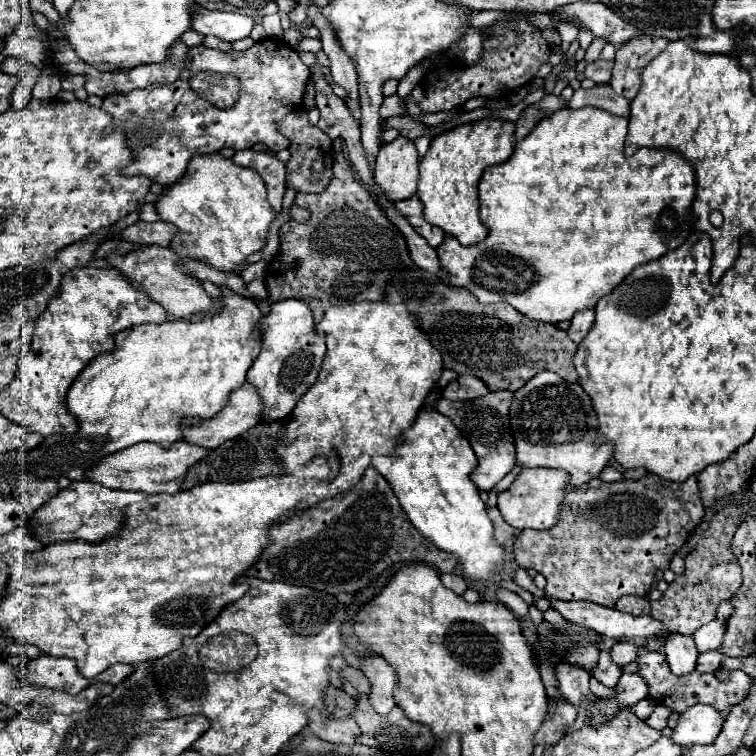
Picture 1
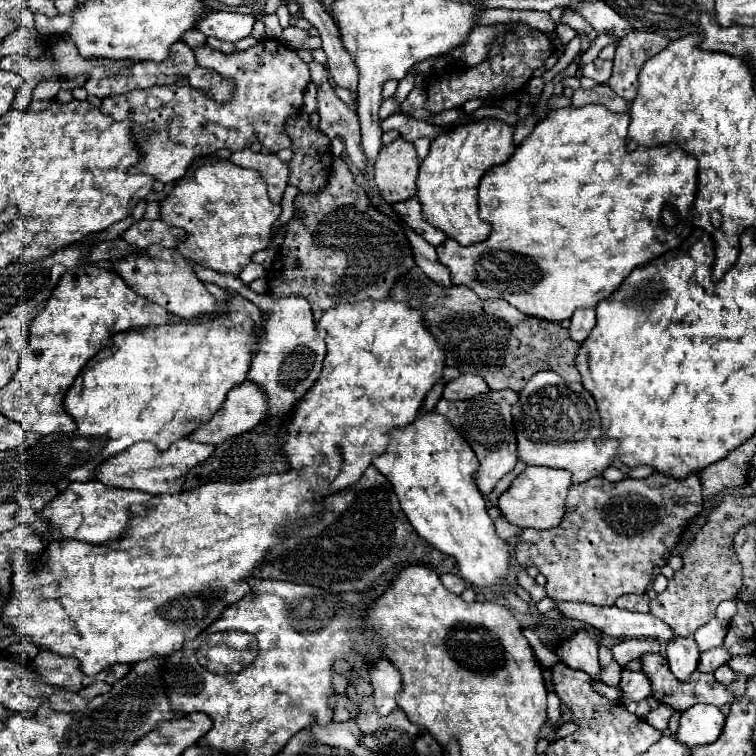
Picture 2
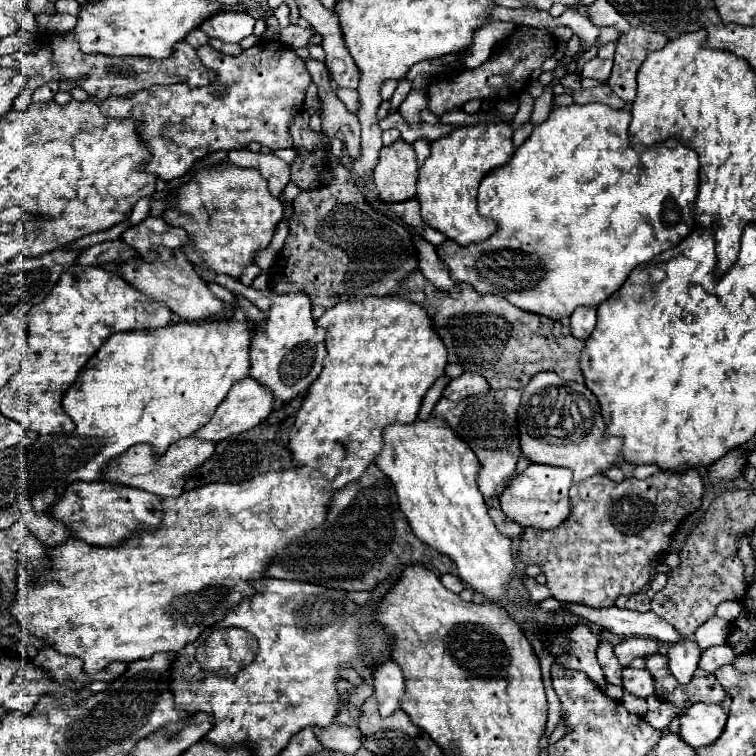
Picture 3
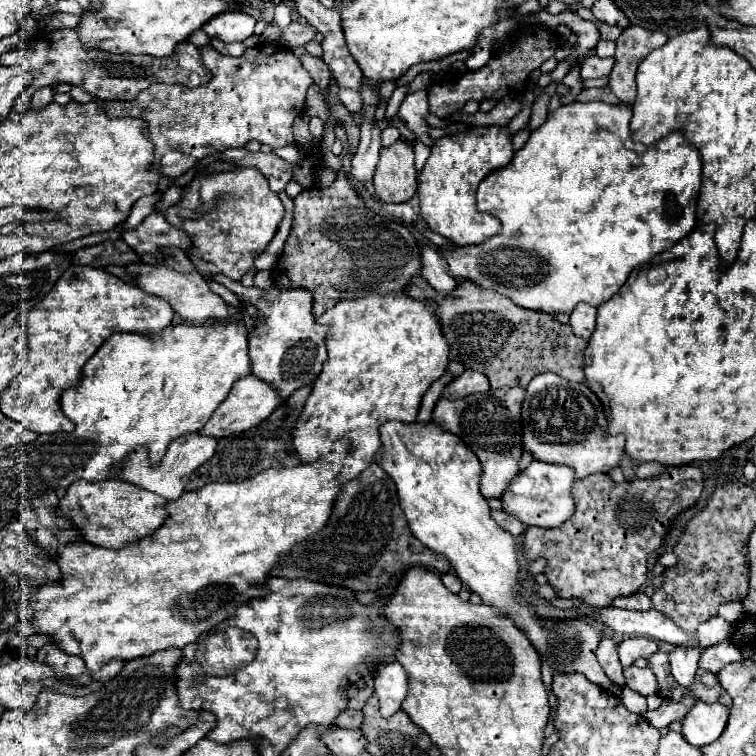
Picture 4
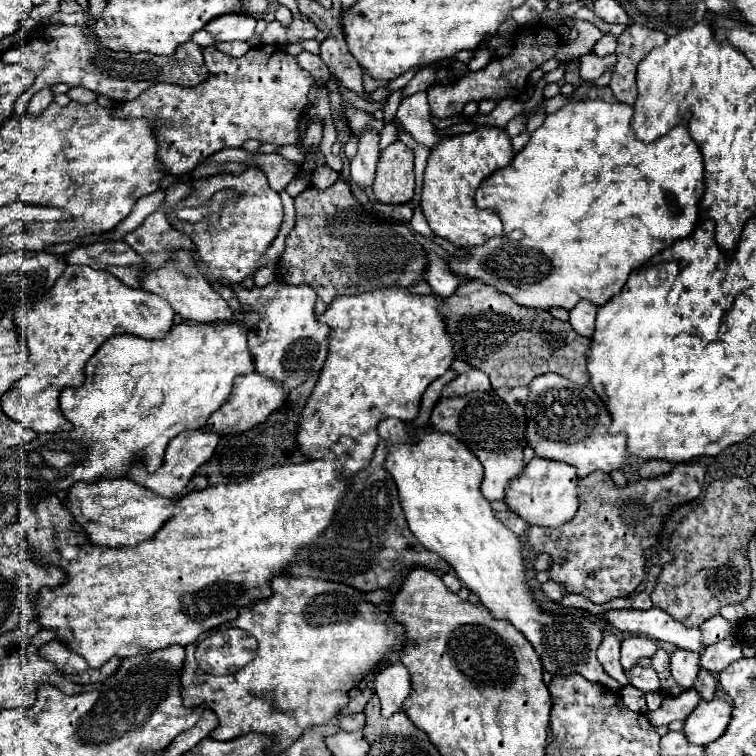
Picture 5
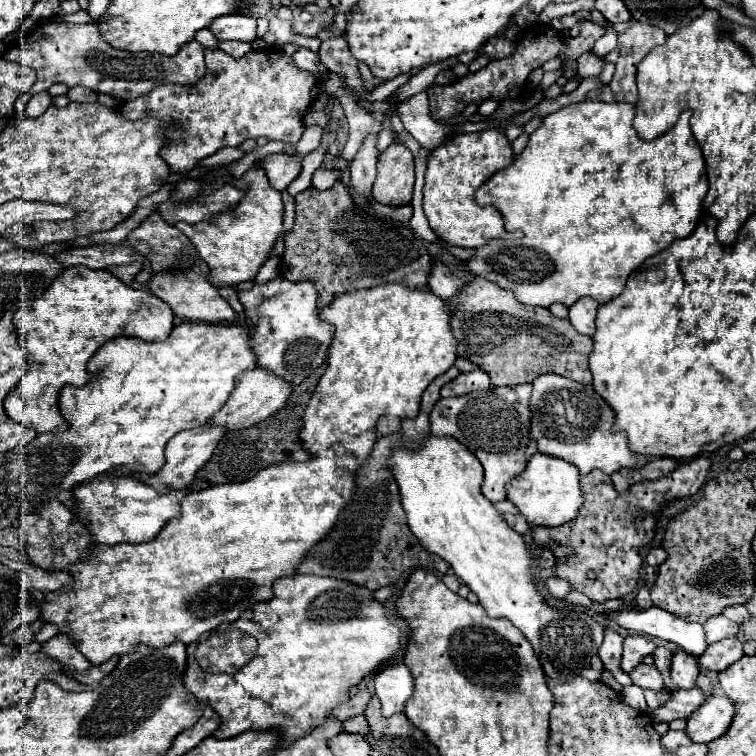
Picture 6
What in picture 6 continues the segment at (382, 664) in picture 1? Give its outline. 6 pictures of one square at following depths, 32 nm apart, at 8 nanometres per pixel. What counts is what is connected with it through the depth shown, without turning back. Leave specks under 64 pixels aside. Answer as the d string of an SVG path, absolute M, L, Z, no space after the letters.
M404 664L388 666L376 676L376 696L382 702L382 716L394 716L404 712L406 700L414 692L414 678L412 672Z

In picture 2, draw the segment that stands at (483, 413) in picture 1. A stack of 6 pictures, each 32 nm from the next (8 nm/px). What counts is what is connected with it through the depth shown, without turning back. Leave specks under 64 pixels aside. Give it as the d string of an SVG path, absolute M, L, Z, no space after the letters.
M498 390L498 392L486 392L468 400L452 402L440 398L436 404L436 412L446 416L448 422L456 428L456 432L474 448L480 468L476 472L476 484L478 490L484 496L490 496L494 486L514 470L518 462L518 444L516 444L516 428L514 428L514 416L512 416L512 406L518 402L518 392L516 390Z

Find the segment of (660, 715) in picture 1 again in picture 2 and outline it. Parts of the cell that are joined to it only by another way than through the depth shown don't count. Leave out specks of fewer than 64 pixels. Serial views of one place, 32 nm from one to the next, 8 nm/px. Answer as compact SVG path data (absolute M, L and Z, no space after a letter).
M660 704L656 710L650 710L648 716L646 716L646 722L652 724L656 730L666 730L668 726L668 720L670 716L674 714L676 710L672 706L666 706L666 704Z

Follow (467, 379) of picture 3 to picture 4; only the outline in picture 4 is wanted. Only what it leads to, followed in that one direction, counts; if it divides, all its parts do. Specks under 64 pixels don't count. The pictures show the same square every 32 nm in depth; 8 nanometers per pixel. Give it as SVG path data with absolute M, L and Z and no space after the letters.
M466 370L464 374L456 376L442 392L444 398L450 398L450 400L456 400L456 398L464 398L468 394L474 394L474 392L488 392L490 390L490 384L488 384L488 378L482 374L482 372L474 372L474 370Z

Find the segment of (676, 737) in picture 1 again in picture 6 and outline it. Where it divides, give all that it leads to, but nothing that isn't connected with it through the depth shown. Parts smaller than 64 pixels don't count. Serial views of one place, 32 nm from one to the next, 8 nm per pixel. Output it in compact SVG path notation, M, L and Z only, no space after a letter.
M712 694L708 704L702 704L688 718L686 732L694 742L712 742L720 738L732 724L734 704L728 696Z

